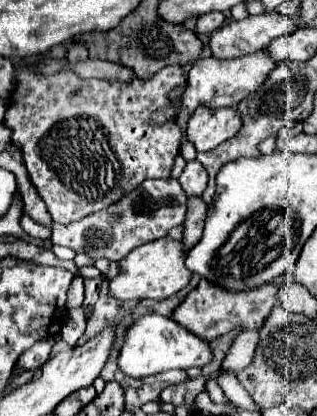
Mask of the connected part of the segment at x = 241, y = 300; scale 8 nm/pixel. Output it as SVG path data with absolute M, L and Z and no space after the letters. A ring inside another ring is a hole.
M201 279L201 283L185 297L185 301L175 307L171 317L175 323L183 325L185 329L189 329L193 335L201 337L203 341L213 341L235 327L259 329L275 305L275 295L277 295L277 287L271 283L251 289L251 291L233 293L233 291L207 283L207 279Z

